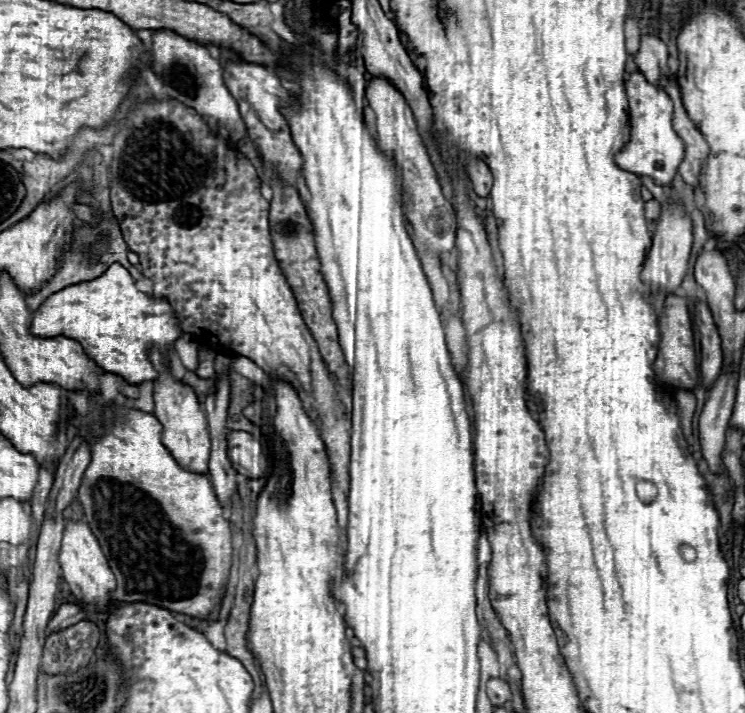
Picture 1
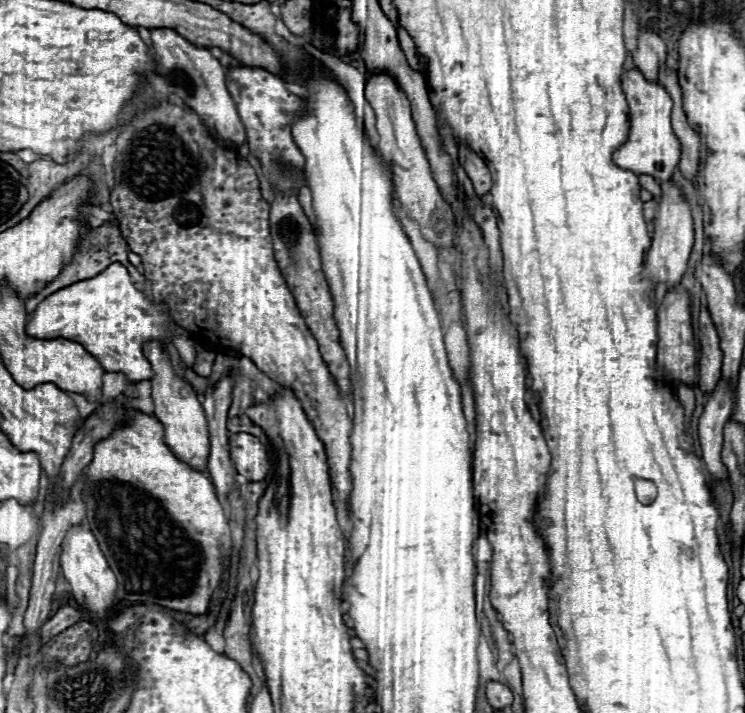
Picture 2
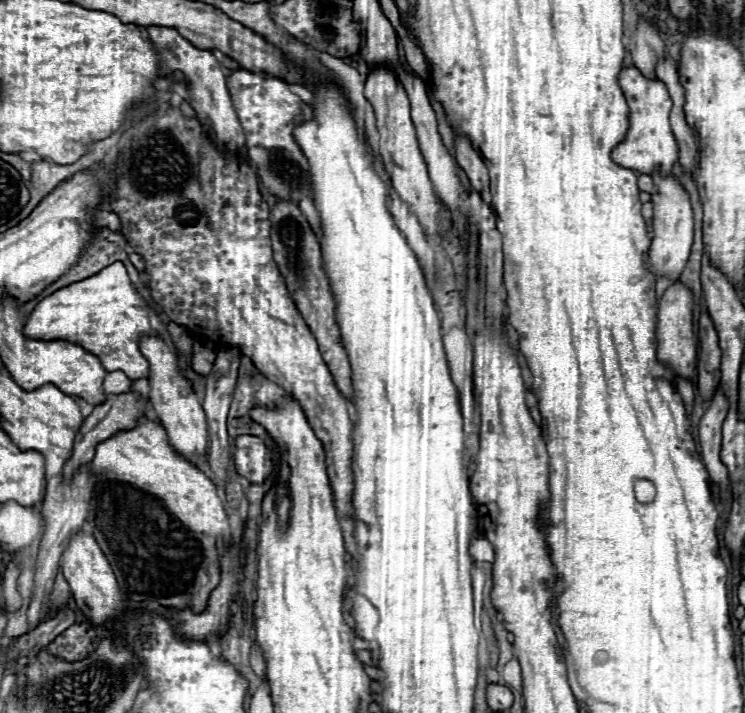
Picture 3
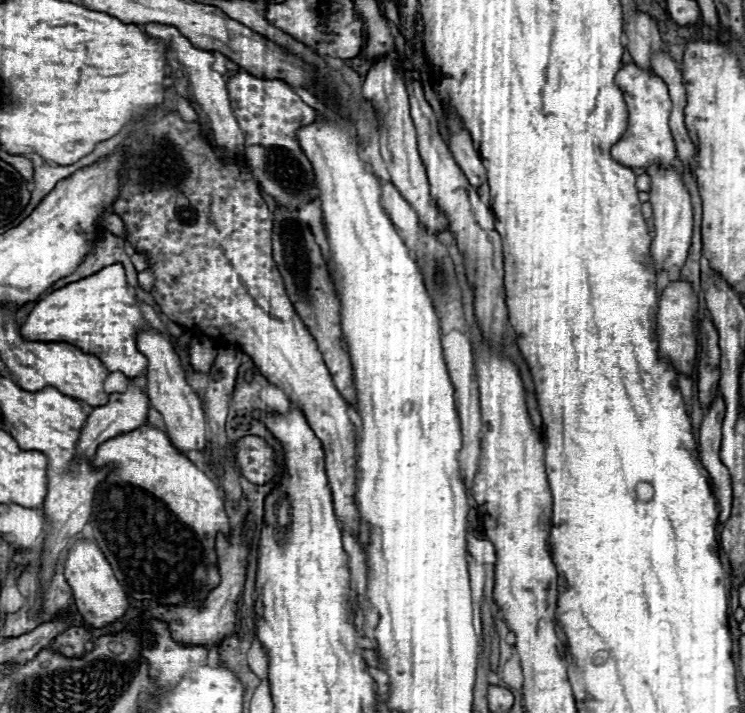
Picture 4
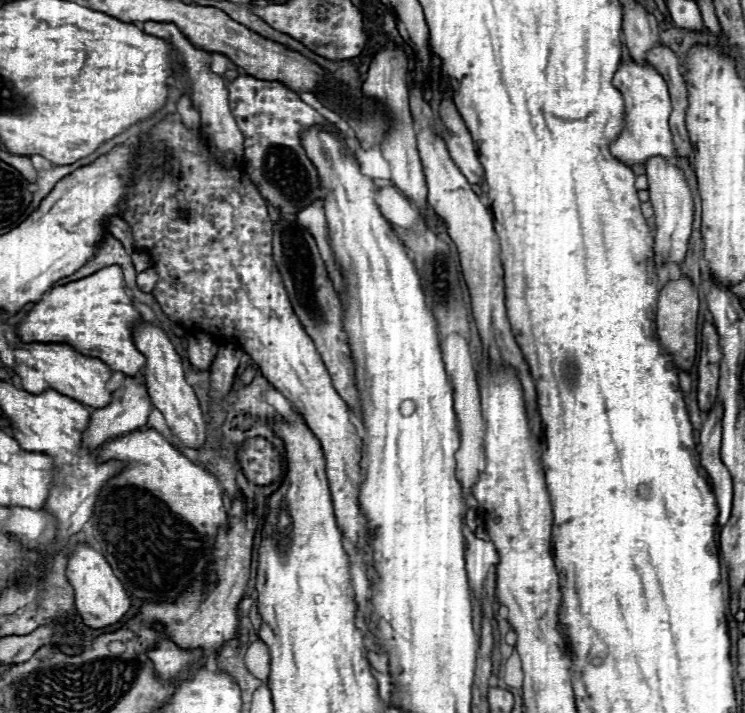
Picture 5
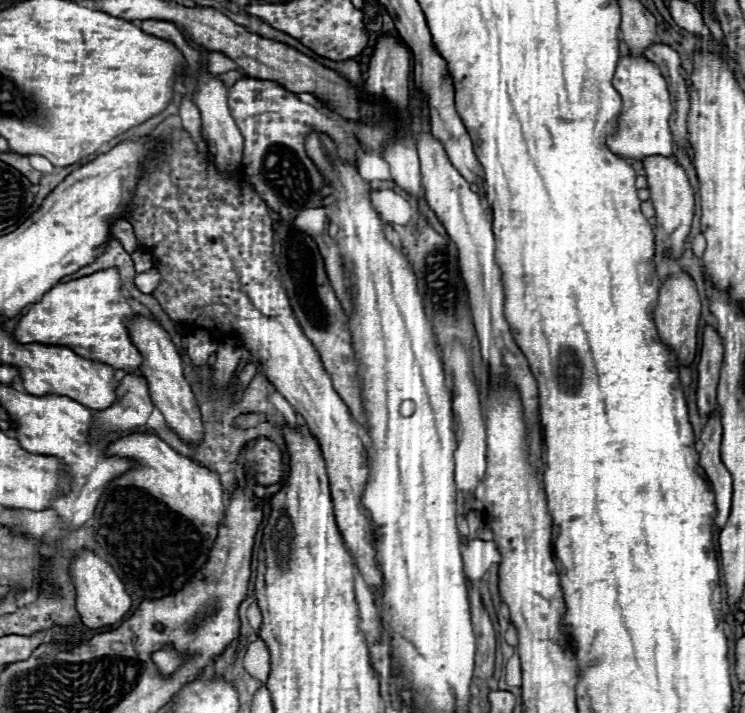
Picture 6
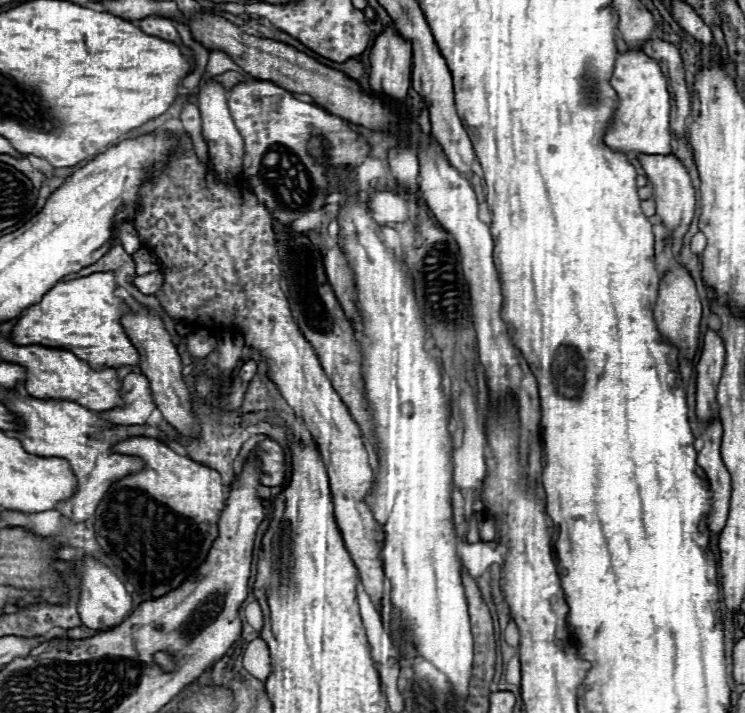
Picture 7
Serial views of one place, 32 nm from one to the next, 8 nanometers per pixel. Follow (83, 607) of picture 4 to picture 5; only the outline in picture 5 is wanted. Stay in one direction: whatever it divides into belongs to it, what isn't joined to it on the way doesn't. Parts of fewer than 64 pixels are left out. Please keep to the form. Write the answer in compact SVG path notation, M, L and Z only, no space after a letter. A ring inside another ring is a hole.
M76 544L76 548L68 554L66 566L68 582L76 594L76 610L82 616L84 624L90 628L104 628L108 624L118 622L130 608L130 598L124 592L124 586L114 576L110 564L92 544Z

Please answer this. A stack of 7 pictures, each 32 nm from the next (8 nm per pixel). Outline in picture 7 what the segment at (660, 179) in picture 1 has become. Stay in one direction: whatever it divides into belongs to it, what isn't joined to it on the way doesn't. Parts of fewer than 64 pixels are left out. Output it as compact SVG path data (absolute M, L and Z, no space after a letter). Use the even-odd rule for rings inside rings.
M626 52L616 56L614 74L612 74L612 88L618 92L620 106L614 114L614 122L604 136L604 142L622 154L664 154L668 156L670 150L670 94L666 88L666 80L660 72L660 66L654 60L648 60L644 52Z

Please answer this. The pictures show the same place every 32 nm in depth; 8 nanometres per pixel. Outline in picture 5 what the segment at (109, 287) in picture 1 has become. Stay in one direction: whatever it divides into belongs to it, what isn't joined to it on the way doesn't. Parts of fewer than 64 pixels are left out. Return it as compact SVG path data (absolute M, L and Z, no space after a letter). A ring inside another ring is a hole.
M108 266L82 280L68 282L44 294L44 298L28 312L24 322L18 326L18 336L24 342L70 344L80 354L102 360L112 372L136 376L144 370L146 358L134 346L132 332L142 322L142 316L132 302L134 298L124 284L122 268Z

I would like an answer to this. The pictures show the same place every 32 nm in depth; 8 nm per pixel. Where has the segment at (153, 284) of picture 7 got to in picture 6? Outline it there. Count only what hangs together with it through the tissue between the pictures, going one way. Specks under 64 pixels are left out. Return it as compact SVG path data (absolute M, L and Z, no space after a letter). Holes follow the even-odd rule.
M152 268L152 270L148 270L148 272L138 274L134 282L136 282L136 286L140 288L140 292L144 292L144 294L152 294L152 292L156 290L158 282L160 282L160 276L158 276L158 272Z

